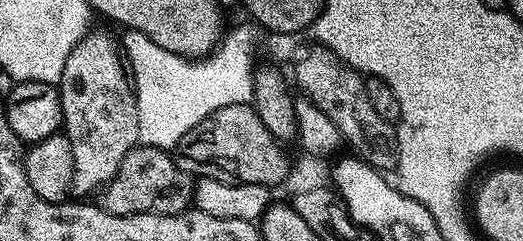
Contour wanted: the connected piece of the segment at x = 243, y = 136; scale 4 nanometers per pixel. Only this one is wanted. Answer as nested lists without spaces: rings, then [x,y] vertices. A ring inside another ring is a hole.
[[[252,104],[228,105],[216,109],[210,117],[191,127],[191,131],[183,135],[179,153],[197,165],[206,165],[209,168],[206,170],[216,171],[229,179],[281,187],[286,184],[291,166],[291,157],[285,154],[284,147],[264,126],[263,119]]]

